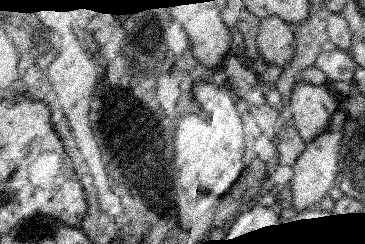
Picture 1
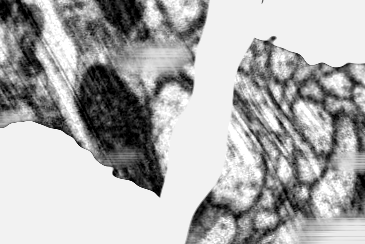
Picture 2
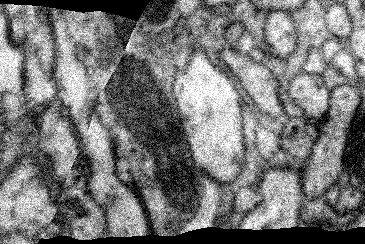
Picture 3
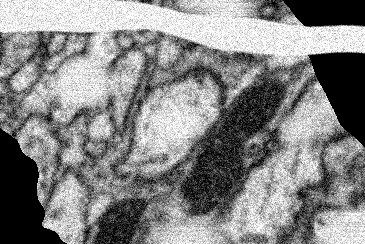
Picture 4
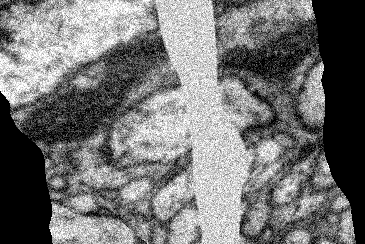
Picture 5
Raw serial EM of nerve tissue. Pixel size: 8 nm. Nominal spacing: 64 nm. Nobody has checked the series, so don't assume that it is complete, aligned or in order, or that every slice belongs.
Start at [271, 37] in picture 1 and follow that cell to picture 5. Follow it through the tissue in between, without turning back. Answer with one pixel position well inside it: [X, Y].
[286, 189]

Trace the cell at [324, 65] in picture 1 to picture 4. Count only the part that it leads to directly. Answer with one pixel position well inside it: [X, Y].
[55, 44]

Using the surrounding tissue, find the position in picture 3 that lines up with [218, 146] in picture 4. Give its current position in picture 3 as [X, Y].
[162, 128]

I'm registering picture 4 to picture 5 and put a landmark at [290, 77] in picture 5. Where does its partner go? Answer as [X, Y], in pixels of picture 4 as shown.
[100, 218]

